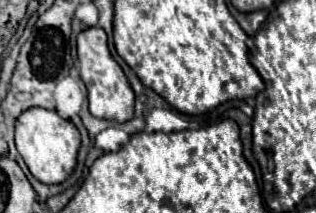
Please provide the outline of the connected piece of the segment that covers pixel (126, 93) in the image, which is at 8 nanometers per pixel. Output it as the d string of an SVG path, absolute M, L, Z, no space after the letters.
M87 27L77 35L77 57L81 63L81 79L87 85L89 91L89 111L97 119L107 121L129 121L133 117L133 103L135 95L133 89L123 73L123 69L117 65L117 61L109 53L107 35L101 27Z

